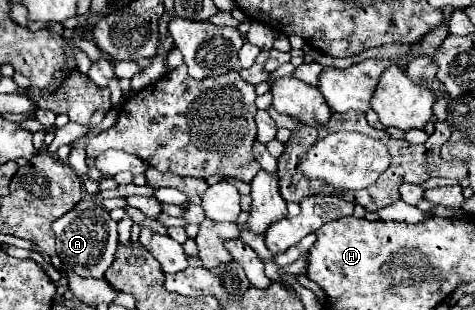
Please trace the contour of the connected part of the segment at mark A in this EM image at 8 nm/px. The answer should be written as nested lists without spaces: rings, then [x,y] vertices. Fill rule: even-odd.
[[[83,198],[63,214],[59,220],[53,222],[53,232],[57,240],[57,256],[63,264],[67,264],[75,274],[83,278],[103,278],[105,270],[113,264],[117,252],[117,222],[111,220],[109,212],[95,202],[93,198]]]

